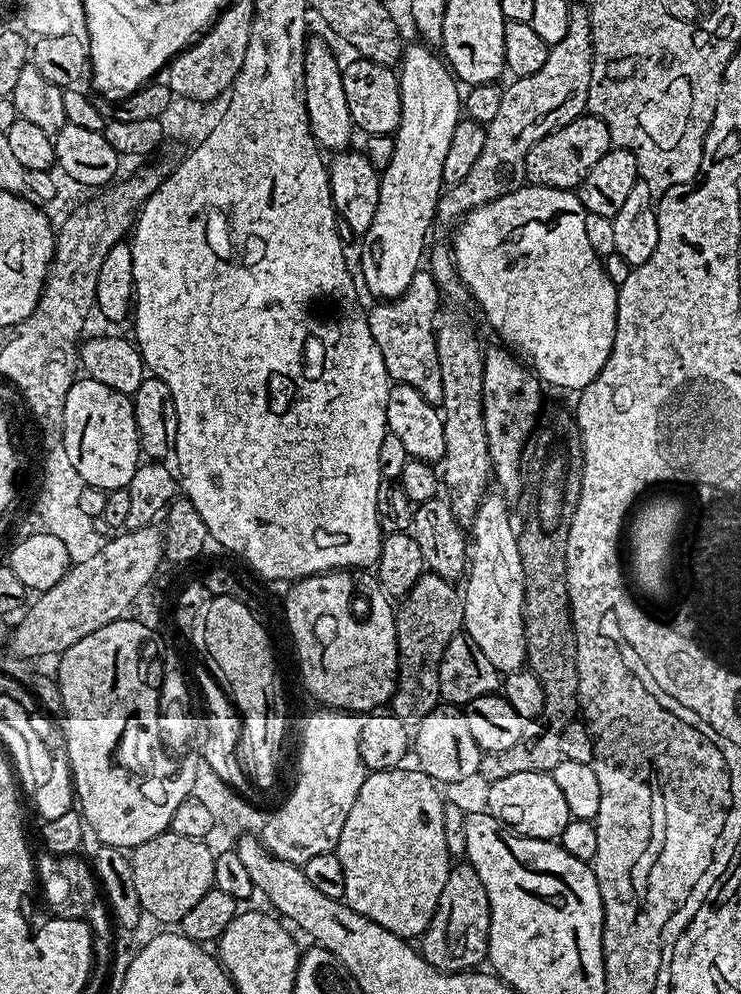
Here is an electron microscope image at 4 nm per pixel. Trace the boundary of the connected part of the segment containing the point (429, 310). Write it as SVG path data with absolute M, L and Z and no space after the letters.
M421 270L414 274L410 286L406 286L401 296L387 302L376 302L373 308L367 309L370 334L378 350L382 350L382 362L386 362L389 381L405 384L418 390L418 394L422 394L426 402L435 405L439 405L442 398L442 374L438 366L438 350L436 349L436 325L441 308L440 287L434 282L431 271Z

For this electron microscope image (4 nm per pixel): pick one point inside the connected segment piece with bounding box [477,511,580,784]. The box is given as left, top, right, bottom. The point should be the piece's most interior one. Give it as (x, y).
(552, 651)

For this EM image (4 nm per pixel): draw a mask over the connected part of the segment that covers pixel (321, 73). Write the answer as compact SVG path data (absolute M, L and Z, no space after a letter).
M316 36L304 45L304 101L312 136L321 149L335 154L345 151L352 140L354 125L350 114L350 102L346 102L346 90L342 90L342 64L332 57L332 48Z

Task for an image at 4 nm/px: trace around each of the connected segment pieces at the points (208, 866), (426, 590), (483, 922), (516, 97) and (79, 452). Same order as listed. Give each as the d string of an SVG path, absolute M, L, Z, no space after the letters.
M169 830L131 851L129 860L141 911L149 912L160 926L179 925L180 919L214 886L216 854L207 844Z
M425 571L395 609L396 649L400 655L400 667L390 712L404 721L418 722L441 703L438 674L442 654L446 654L450 638L461 635L464 627L464 597L461 589L456 587L453 581L442 578L437 572Z
M456 862L448 869L446 886L438 898L438 908L430 926L420 938L420 953L424 960L440 972L471 971L485 963L488 955L490 898L478 870L467 862Z
M582 2L569 3L568 25L562 42L549 47L546 63L539 70L534 70L534 74L515 77L511 81L513 84L504 88L502 103L494 114L494 122L486 126L488 137L482 155L475 160L474 167L466 173L462 182L451 185L441 195L440 205L436 208L436 220L455 225L475 208L525 187L524 167L530 146L546 138L546 134L585 115L593 67L592 23L588 7Z
M77 378L72 381L66 394L64 438L67 457L87 487L127 488L136 469L141 467L140 435L131 399L97 380Z

